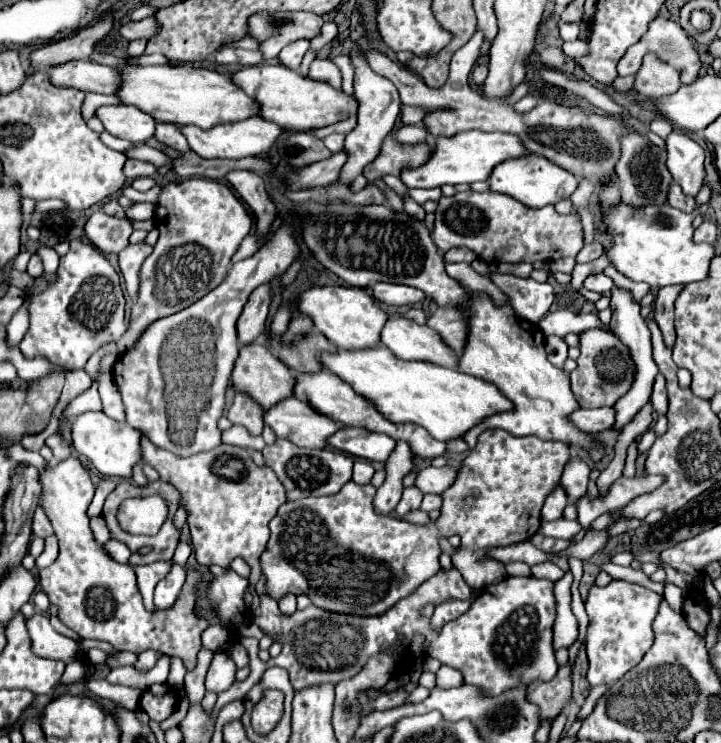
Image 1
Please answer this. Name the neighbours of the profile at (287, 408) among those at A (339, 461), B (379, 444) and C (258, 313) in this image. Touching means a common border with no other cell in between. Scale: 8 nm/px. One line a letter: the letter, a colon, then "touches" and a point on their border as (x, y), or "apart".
A: touches (301, 446)
B: touches (332, 435)
C: apart

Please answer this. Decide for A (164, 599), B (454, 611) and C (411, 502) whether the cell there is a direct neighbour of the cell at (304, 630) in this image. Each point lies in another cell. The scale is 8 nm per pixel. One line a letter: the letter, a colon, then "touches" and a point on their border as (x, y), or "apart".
A: apart
B: touches (450, 598)
C: apart

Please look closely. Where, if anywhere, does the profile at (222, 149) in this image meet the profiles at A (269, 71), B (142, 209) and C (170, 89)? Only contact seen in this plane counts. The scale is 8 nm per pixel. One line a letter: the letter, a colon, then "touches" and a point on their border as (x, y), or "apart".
A: touches (274, 123)
B: apart
C: touches (218, 124)

